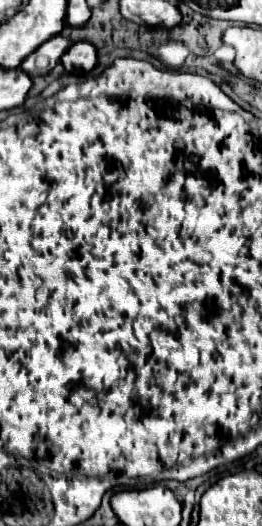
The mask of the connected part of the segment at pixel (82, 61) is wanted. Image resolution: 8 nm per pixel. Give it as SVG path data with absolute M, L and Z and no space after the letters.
M75 42L69 46L69 52L61 56L61 64L69 74L85 74L97 64L97 54L93 44L89 42Z

